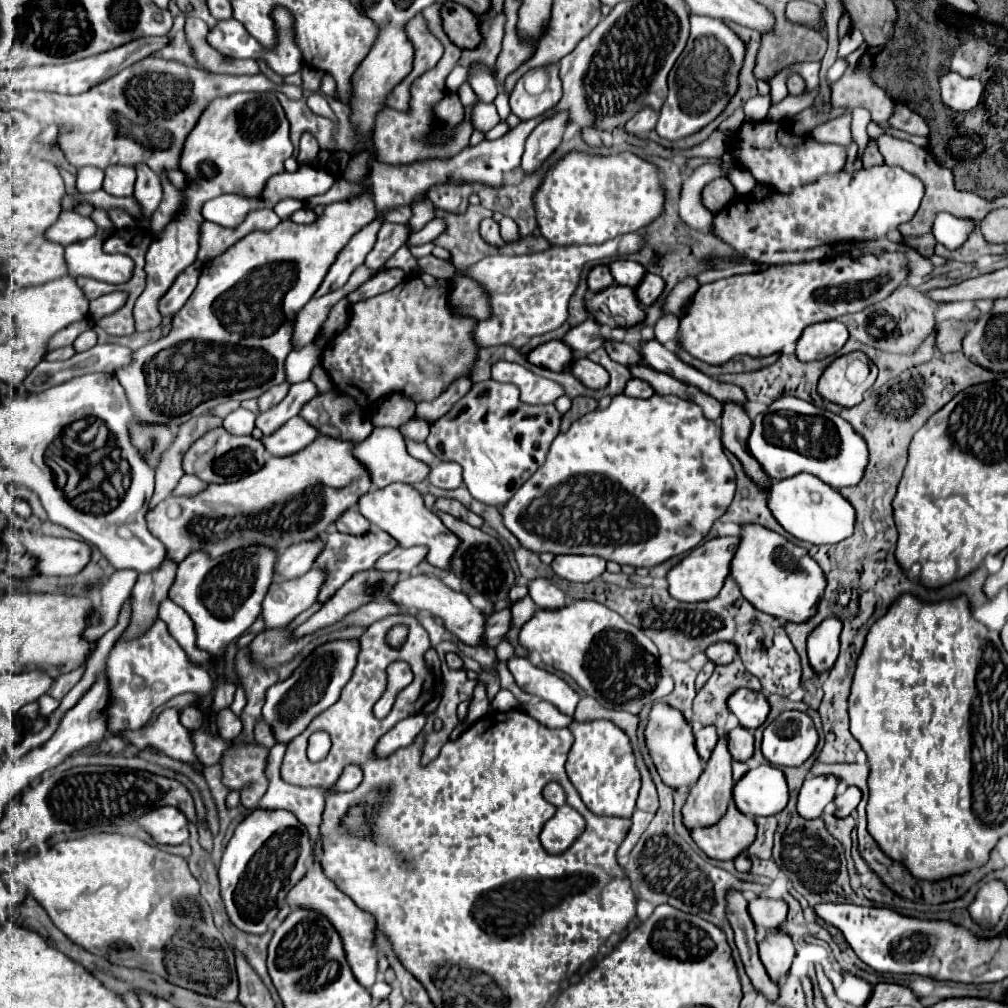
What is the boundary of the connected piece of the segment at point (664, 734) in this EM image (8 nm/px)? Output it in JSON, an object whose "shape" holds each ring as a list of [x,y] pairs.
{"shape":[[[657,702],[651,710],[651,718],[645,730],[645,738],[647,738],[647,746],[651,750],[653,762],[661,774],[661,780],[669,786],[669,788],[681,788],[681,786],[693,786],[699,776],[703,774],[703,760],[699,758],[699,754],[695,752],[695,744],[693,744],[693,732],[691,726],[687,724],[687,720],[683,718],[683,714],[663,702]]]}

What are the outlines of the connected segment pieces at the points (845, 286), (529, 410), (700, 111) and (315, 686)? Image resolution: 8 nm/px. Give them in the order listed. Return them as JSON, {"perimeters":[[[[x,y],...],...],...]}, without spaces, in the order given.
{"perimeters":[[[[887,252],[887,254],[881,254],[879,258],[873,254],[863,254],[859,258],[835,256],[835,258],[813,260],[803,264],[769,266],[767,270],[761,270],[761,272],[731,276],[711,284],[703,284],[697,290],[691,302],[691,308],[681,318],[677,342],[691,356],[713,366],[721,366],[739,354],[747,354],[753,358],[771,356],[781,352],[787,344],[797,342],[803,330],[811,324],[835,320],[845,314],[855,314],[879,300],[885,300],[887,296],[891,296],[891,292],[895,292],[895,288],[907,282],[907,276],[909,276],[909,262],[905,254]]],[[[491,378],[473,384],[471,392],[467,392],[467,396],[463,396],[459,404],[455,404],[451,412],[447,412],[447,416],[435,420],[435,424],[431,424],[431,432],[425,444],[439,462],[457,462],[463,468],[463,482],[473,498],[487,506],[503,508],[503,504],[507,504],[507,500],[511,500],[511,496],[525,484],[525,480],[535,474],[537,468],[545,462],[549,446],[559,434],[559,426],[561,414],[553,404],[523,404],[519,400],[519,388],[515,388],[513,384],[499,384]]],[[[693,14],[689,18],[691,36],[683,54],[669,72],[669,96],[655,126],[655,132],[665,140],[681,140],[697,134],[725,110],[729,100],[739,90],[739,72],[747,50],[743,40],[735,36],[723,20]]],[[[331,640],[313,650],[295,672],[267,690],[267,702],[263,706],[265,722],[273,728],[277,742],[291,742],[297,734],[301,734],[309,722],[331,704],[339,700],[343,686],[349,682],[353,668],[357,664],[359,640]]]]}

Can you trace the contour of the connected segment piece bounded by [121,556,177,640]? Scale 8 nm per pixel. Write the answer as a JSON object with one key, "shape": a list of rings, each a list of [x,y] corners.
{"shape":[[[165,556],[163,568],[159,568],[159,572],[149,572],[137,578],[133,592],[131,592],[133,596],[131,624],[121,638],[125,640],[135,638],[155,622],[157,606],[161,600],[167,598],[167,592],[175,578],[175,570],[177,570],[177,564],[169,556]]]}

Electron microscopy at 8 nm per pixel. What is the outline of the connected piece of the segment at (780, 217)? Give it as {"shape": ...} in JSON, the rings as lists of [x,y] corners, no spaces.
{"shape":[[[873,166],[873,168],[861,168],[853,172],[841,170],[839,174],[827,174],[815,184],[805,184],[797,188],[791,194],[779,194],[765,200],[753,200],[751,196],[745,196],[737,202],[731,202],[723,212],[713,216],[711,230],[729,242],[739,252],[749,250],[809,250],[819,244],[831,244],[835,240],[879,240],[889,230],[895,230],[899,224],[909,222],[913,214],[917,212],[923,198],[923,182],[917,180],[917,176],[905,172],[899,166]]]}

